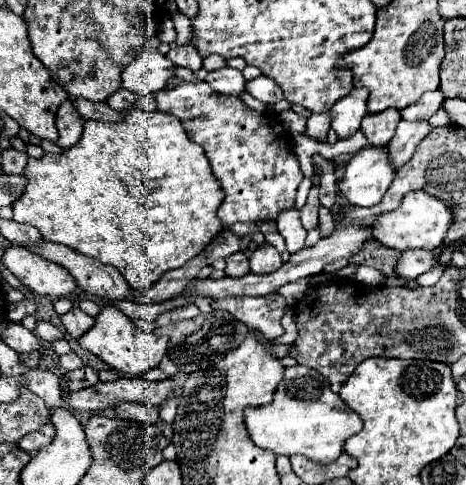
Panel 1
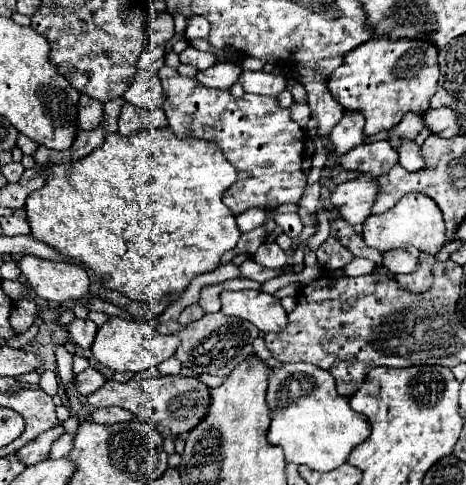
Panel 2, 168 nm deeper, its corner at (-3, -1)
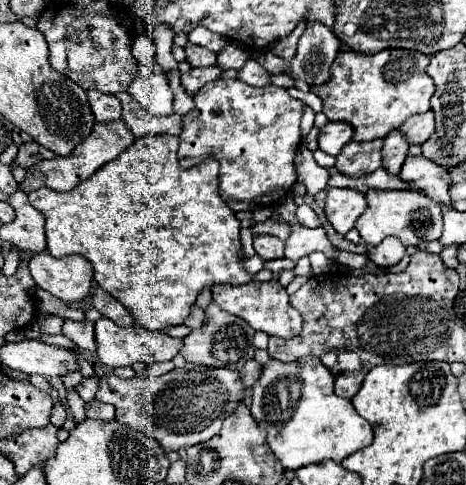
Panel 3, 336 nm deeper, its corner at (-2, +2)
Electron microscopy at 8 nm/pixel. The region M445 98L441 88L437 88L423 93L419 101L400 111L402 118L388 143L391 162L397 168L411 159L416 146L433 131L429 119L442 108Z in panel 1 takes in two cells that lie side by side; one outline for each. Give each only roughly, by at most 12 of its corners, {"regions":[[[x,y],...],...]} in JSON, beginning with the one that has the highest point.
{"regions":[[[441,88],[400,111],[407,121],[429,120],[442,108]],[[401,118],[388,143],[391,162],[401,168],[433,129],[429,120]]]}

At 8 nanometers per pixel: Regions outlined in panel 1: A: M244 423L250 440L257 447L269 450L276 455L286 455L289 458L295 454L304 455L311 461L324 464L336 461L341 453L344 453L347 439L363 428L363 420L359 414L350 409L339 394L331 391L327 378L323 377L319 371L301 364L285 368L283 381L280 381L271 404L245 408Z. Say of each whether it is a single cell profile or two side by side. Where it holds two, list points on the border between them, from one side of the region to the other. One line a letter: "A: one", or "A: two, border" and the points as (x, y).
A: one

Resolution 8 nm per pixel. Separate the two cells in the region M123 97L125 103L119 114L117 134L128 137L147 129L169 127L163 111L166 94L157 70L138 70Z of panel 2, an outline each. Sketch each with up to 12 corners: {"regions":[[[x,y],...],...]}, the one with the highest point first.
{"regions":[[[137,71],[123,95],[145,110],[163,109],[166,94],[159,72]],[[125,102],[118,118],[123,137],[169,127],[163,109]]]}

